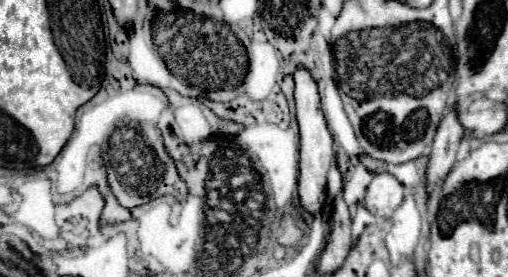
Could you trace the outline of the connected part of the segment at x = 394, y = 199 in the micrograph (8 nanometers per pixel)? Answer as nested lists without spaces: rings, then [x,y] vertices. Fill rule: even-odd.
[[[378,174],[370,182],[366,190],[366,200],[364,206],[374,214],[382,218],[390,218],[394,210],[402,204],[404,198],[404,188],[402,184],[388,174]]]

